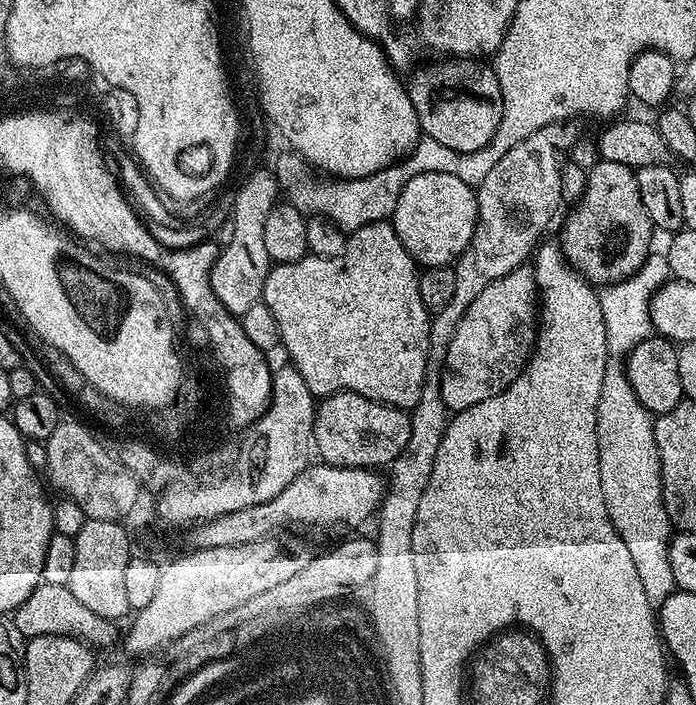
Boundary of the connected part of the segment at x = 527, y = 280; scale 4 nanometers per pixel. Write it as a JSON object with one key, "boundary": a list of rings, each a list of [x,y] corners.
{"boundary":[[[531,267],[516,268],[506,278],[498,278],[470,302],[466,314],[462,314],[462,322],[458,322],[458,330],[454,330],[454,338],[450,338],[450,346],[444,359],[444,373],[440,376],[442,402],[453,413],[466,410],[470,406],[478,406],[478,402],[486,402],[486,398],[494,398],[494,394],[502,394],[520,377],[520,372],[528,363],[536,347],[538,335],[538,289],[536,273]]]}

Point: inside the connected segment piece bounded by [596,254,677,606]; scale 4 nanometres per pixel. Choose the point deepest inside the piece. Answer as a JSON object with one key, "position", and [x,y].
{"position":[628,459]}

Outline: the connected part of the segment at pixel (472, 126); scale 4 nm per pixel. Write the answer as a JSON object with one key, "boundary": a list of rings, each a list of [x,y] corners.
{"boundary":[[[444,58],[437,64],[440,64],[437,68],[421,67],[413,71],[412,82],[410,80],[406,86],[408,97],[414,102],[414,114],[418,114],[421,133],[442,142],[442,146],[450,150],[482,150],[482,146],[486,146],[494,138],[502,122],[502,90],[498,86],[495,67],[480,58]]]}

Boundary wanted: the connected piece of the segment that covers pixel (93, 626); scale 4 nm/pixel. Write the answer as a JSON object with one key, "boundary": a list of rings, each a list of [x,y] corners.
{"boundary":[[[43,582],[37,584],[30,598],[22,602],[10,619],[16,629],[26,638],[34,636],[73,636],[75,640],[83,640],[93,649],[108,648],[116,640],[116,628],[111,619],[94,614],[90,606],[82,606],[74,594],[70,594],[67,584],[54,586]]]}

